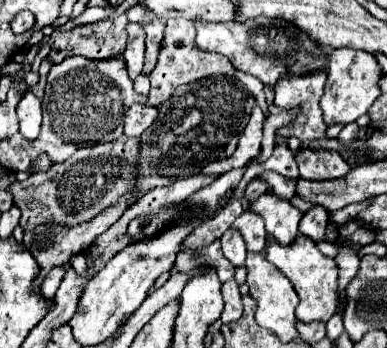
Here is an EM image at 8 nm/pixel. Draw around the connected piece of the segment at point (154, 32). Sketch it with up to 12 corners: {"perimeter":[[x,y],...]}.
{"perimeter":[[164,19],[144,23],[146,65],[148,75],[164,39]]}

